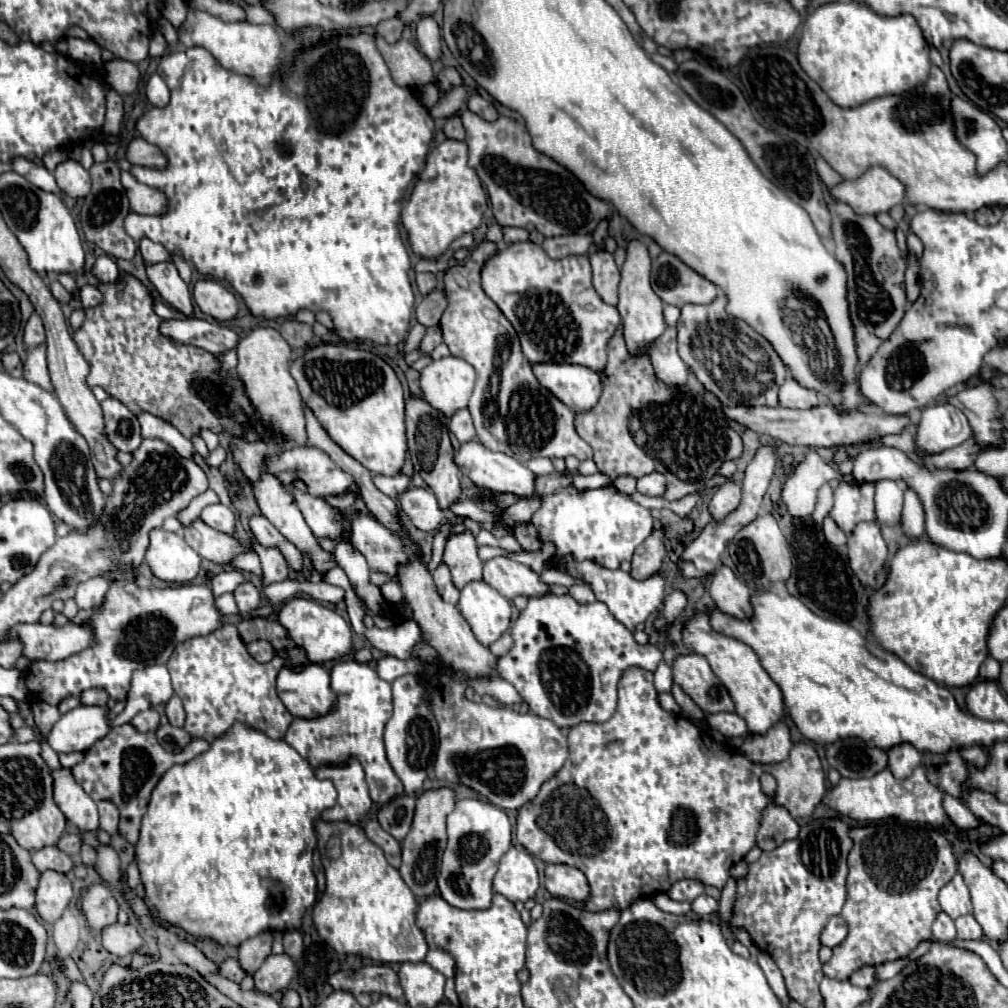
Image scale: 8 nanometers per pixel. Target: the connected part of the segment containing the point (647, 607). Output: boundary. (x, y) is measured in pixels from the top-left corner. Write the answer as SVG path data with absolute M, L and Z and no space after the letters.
M569 558L563 560L563 568L567 570L567 574L575 576L575 578L583 578L591 584L595 596L599 602L605 602L609 612L629 630L635 630L635 626L639 622L645 622L647 616L655 610L659 610L665 604L665 576L663 574L653 574L645 580L637 580L633 578L629 572L623 570L607 570L595 562L581 562L575 564Z

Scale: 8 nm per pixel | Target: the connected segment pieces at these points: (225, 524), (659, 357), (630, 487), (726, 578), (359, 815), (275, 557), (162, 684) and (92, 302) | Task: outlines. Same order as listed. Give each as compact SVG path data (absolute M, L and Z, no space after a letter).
M211 504L211 506L207 506L201 512L201 520L207 526L211 526L211 528L215 528L219 532L225 532L225 534L233 534L235 526L237 526L235 512L229 506L223 506L223 504Z
M669 326L661 338L651 346L649 352L653 370L661 382L667 386L685 386L689 372L677 354L677 330Z
M621 476L621 478L613 480L613 486L615 486L619 492L629 494L629 496L637 492L637 488L635 488L635 478L631 478L631 476Z
M721 566L709 586L709 594L715 600L717 608L737 620L749 620L753 618L753 604L751 604L751 592L747 584L743 584L731 568Z
M351 758L345 766L339 768L325 766L315 770L315 774L321 780L331 780L337 788L337 802L333 808L321 814L323 822L359 824L367 816L371 808L371 798L365 782L365 772L357 760Z
M253 544L255 552L261 558L261 568L263 568L263 586L283 582L289 578L289 566L285 564L285 558L277 548L265 548L259 544Z
M165 664L147 666L145 670L135 670L131 680L131 690L127 694L125 710L113 718L113 726L129 722L137 712L149 710L157 704L165 704L173 696L171 676Z
M83 286L83 288L79 290L79 298L81 298L81 302L83 302L85 308L97 306L97 304L103 302L103 294L99 292L97 286Z

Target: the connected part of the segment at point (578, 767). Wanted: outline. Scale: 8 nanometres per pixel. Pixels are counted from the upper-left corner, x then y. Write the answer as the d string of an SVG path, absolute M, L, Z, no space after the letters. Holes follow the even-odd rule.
M631 666L621 676L619 702L617 702L617 712L613 714L613 718L609 718L603 724L581 722L581 724L569 728L567 742L569 742L569 758L563 764L563 768L553 776L557 786L553 786L551 792L545 790L545 786L543 786L541 794L535 800L527 802L519 810L519 816L517 816L519 818L519 830L515 832L515 836L517 836L517 842L527 852L537 856L539 860L543 860L547 864L551 862L551 864L567 864L567 866L579 868L587 876L589 886L591 886L591 896L585 904L587 910L591 910L591 912L601 912L601 910L619 910L621 912L621 910L625 910L625 906L631 906L635 900L651 898L659 892L663 894L675 882L685 880L685 878L695 878L695 880L701 880L707 886L715 886L715 888L721 890L725 886L727 878L729 878L731 866L741 862L743 856L753 848L753 840L755 840L757 830L761 826L761 814L769 804L777 804L777 806L787 808L793 818L809 818L813 814L815 806L825 796L825 774L823 774L823 768L821 768L821 760L819 760L819 756L817 756L817 752L811 744L797 742L797 744L793 744L793 748L789 752L789 758L785 762L779 762L779 764L773 764L773 766L757 766L757 762L749 762L749 758L745 758L745 754L741 754L739 750L727 746L725 742L713 740L707 732L699 730L695 724L691 724L681 714L673 714L673 712L663 710L661 704L659 704L659 698L657 698L657 690L653 686L653 674L649 670L641 670L639 666ZM765 772L773 774L775 780L777 780L777 792L775 792L773 798L769 798L761 788L761 774L765 774ZM673 818L697 818L697 820L675 824Z

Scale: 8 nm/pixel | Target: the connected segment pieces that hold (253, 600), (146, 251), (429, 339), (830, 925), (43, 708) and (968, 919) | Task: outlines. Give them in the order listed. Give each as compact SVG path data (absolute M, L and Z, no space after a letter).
M251 582L239 584L239 586L235 588L233 596L235 596L237 608L239 608L241 614L247 614L247 612L251 612L253 608L257 608L257 606L261 604L261 594L259 594L259 590L257 590Z
M141 240L139 242L139 252L143 256L145 264L157 264L157 262L173 262L173 254L165 250L165 246L151 242L151 240Z
M431 326L431 328L427 328L427 334L425 334L425 338L421 340L419 350L421 350L421 354L431 354L433 348L435 348L437 344L441 344L441 342L443 342L443 338L441 338L441 328L439 328L439 326Z
M833 916L827 922L825 930L821 932L821 944L829 946L829 948L835 948L835 946L839 946L847 938L847 934L849 934L847 922L841 916Z
M33 702L33 712L35 712L35 726L39 728L41 734L47 734L51 726L61 718L57 706L49 706L45 702Z
M971 914L959 916L955 920L955 926L957 926L957 938L961 940L981 940L983 938L983 930Z

